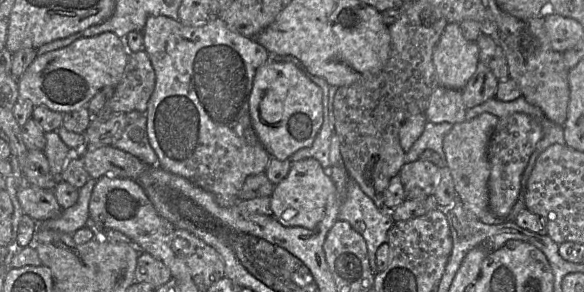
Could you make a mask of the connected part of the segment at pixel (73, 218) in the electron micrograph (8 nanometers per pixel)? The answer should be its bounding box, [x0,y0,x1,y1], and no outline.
[38,178,97,234]

